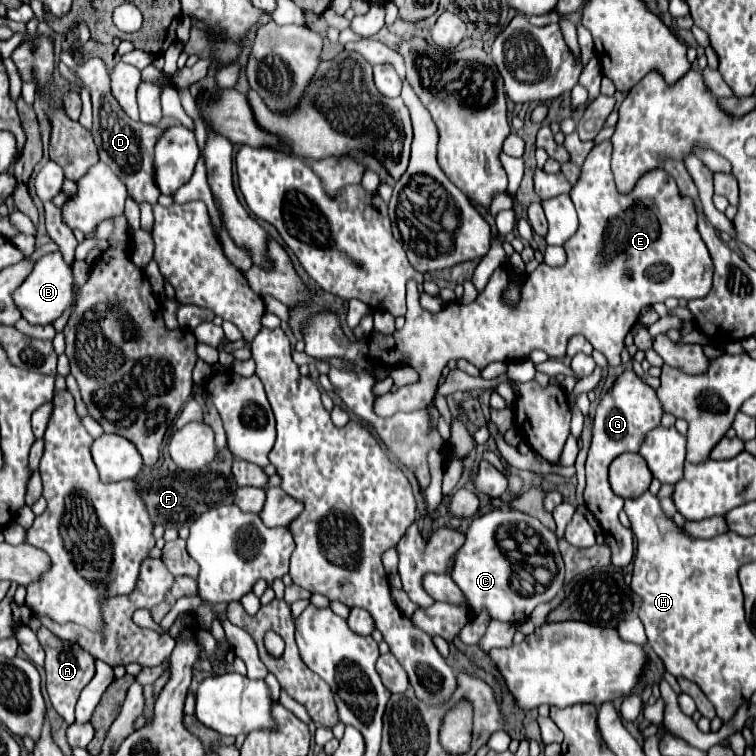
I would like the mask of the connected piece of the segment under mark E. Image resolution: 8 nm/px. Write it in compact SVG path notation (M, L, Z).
M611 140L595 144L587 154L579 180L571 188L569 196L579 214L577 232L563 244L567 262L559 268L537 266L531 274L525 274L519 286L519 302L509 306L503 300L507 286L511 284L510 276L504 266L500 266L491 274L485 290L471 304L447 304L445 310L433 314L421 308L419 292L415 282L407 282L407 314L405 326L395 330L393 334L381 334L373 330L369 334L369 362L381 364L387 368L399 366L403 360L419 374L419 382L407 384L397 392L387 392L379 396L373 404L373 412L381 418L393 416L395 412L413 412L421 408L421 386L435 386L437 370L443 370L445 364L455 358L469 358L475 368L485 368L489 362L503 362L525 358L533 348L545 350L549 356L565 356L565 346L571 336L583 334L595 350L599 350L609 366L621 364L623 338L633 328L633 320L639 318L643 306L651 306L655 302L665 302L669 296L675 298L701 298L711 290L713 278L713 262L707 252L705 242L697 232L697 212L695 204L689 196L681 196L673 176L663 168L649 170L643 174L635 188L629 194L619 194L615 188L613 174L609 168L611 160Z

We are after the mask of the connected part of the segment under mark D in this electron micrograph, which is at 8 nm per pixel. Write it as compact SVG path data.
M91 58L87 62L71 62L69 64L75 74L85 82L85 86L91 92L91 102L93 102L93 140L99 150L101 162L105 162L127 186L127 196L133 198L137 204L151 202L157 204L159 198L159 188L153 178L153 146L157 138L161 136L161 128L149 126L143 122L133 122L117 104L109 90L109 70L105 68L105 62L99 58Z

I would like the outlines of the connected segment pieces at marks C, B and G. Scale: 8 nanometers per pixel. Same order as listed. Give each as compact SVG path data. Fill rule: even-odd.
M493 508L491 512L487 512L483 516L477 516L471 522L471 526L465 532L465 542L463 542L461 550L457 550L457 554L453 558L451 578L461 588L461 592L465 596L465 604L435 602L433 606L429 606L425 610L417 608L409 616L409 620L413 622L413 626L417 626L419 630L427 632L429 636L441 636L447 642L453 642L453 638L461 632L461 628L473 616L477 616L481 610L487 610L491 620L517 624L517 622L527 620L537 604L551 602L555 598L555 594L563 586L563 576L565 576L565 566L563 566L561 552L557 548L555 532L547 530L537 518L533 518L533 516L529 516L529 514L521 512L521 510L515 510L515 508Z
M49 252L41 256L35 264L29 276L23 280L23 284L13 292L13 302L19 308L21 316L29 324L51 324L57 320L67 306L71 306L77 298L77 290L73 288L73 272L71 266L65 264L63 256L59 252Z
M625 370L613 384L613 388L601 398L595 422L593 422L593 442L589 448L585 472L587 472L587 488L585 488L585 502L591 512L595 512L603 532L605 542L611 546L613 552L613 566L625 568L633 558L633 532L625 526L621 526L617 514L623 510L623 500L611 490L607 480L607 468L609 464L625 452L639 452L639 446L645 438L645 434L659 426L663 416L661 404L657 402L655 390L647 386L633 370Z

